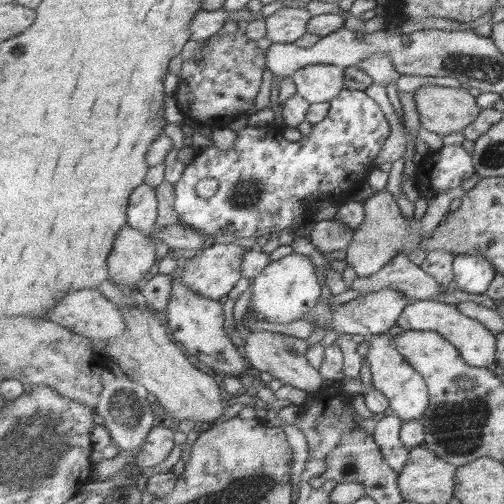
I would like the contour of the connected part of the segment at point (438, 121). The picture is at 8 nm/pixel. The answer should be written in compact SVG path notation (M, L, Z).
M425 84L417 89L413 95L416 110L420 116L420 125L427 131L436 133L443 138L449 134L459 134L467 129L483 112L477 103L477 97L469 94L463 87L438 86Z

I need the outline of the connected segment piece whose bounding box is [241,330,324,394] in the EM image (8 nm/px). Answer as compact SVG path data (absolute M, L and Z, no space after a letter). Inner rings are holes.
M263 330L249 331L247 339L241 347L251 366L256 369L268 372L273 378L282 380L284 384L289 384L307 394L320 391L324 376L320 373L320 369L315 368L309 362L307 353L310 346L305 339Z

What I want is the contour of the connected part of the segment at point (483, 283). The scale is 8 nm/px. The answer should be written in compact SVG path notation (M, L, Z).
M465 254L454 258L454 274L459 289L471 294L483 294L489 290L496 270L483 254Z

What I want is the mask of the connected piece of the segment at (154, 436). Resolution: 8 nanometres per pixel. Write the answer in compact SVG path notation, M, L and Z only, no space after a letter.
M162 424L154 426L148 434L145 444L136 452L136 464L147 467L165 462L176 444L174 431L175 427L171 424L167 424L165 427L162 427Z

